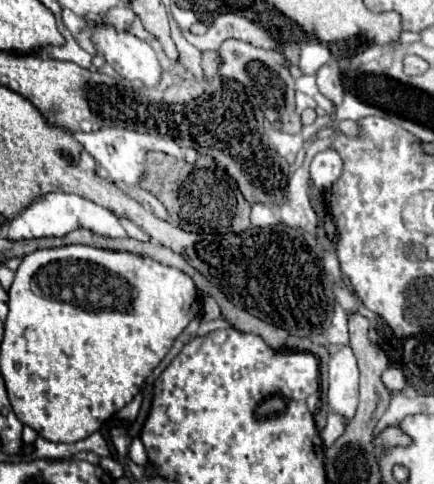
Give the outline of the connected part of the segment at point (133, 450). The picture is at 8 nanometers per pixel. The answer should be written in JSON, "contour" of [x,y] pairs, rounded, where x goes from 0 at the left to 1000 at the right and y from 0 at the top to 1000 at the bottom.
{"contour":[[[309,903],[309,907],[304,907],[295,944],[300,944],[309,957],[318,957],[318,961],[336,961],[336,957],[341,957],[341,944],[336,944],[336,932],[332,932],[332,919],[327,919],[323,903]]]}

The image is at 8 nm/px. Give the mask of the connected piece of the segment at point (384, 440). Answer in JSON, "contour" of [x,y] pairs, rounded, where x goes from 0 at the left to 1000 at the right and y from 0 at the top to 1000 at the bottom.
{"contour":[[[908,878],[908,882],[885,886],[885,890],[871,899],[871,907],[862,911],[862,924],[866,924],[866,940],[876,940],[885,924],[903,924],[903,919],[945,919],[945,915],[949,915],[945,903],[931,899],[931,895]]]}

